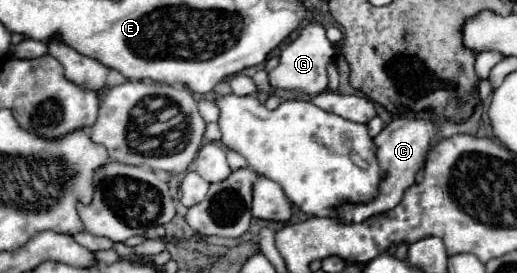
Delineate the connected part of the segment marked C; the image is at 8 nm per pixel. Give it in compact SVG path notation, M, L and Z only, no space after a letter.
M394 119L378 137L374 137L376 143L376 157L378 165L384 171L384 177L378 185L378 195L372 201L362 201L362 203L342 203L336 207L334 217L340 223L362 223L364 219L384 213L388 209L394 209L400 203L400 197L408 185L414 183L416 171L422 167L424 157L428 149L432 147L434 139L434 123L424 121L424 119Z

